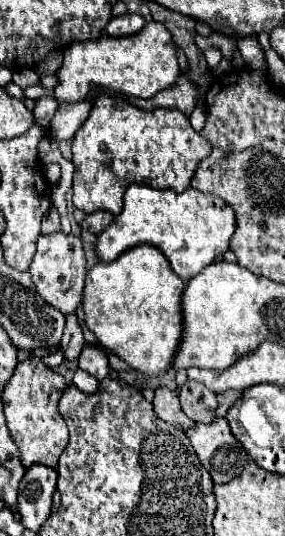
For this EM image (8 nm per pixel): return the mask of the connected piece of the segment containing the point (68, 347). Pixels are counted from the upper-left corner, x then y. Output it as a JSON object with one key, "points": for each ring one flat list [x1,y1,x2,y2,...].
{"points":[[76,312,66,316,66,330,62,336,62,344,60,348,66,354,66,360,76,360,84,348,84,338,82,338,82,326,78,322]]}

